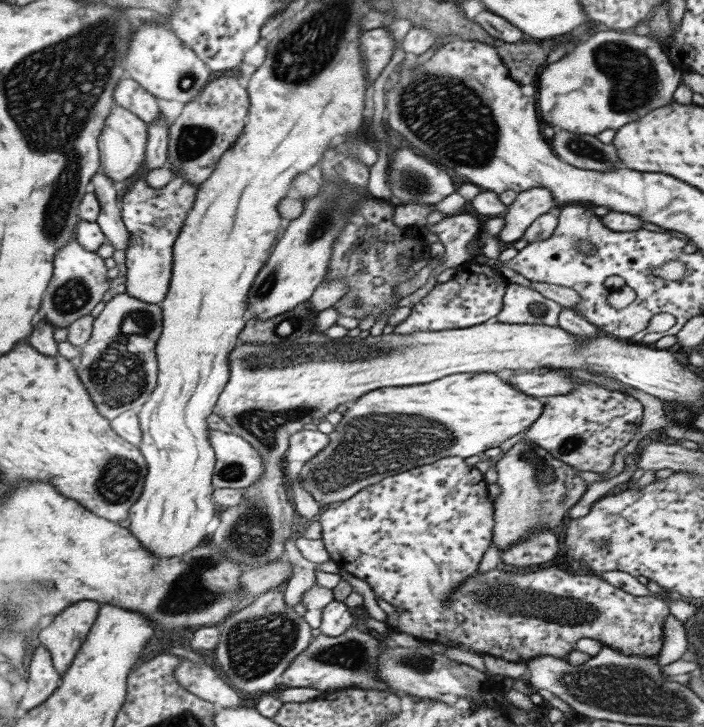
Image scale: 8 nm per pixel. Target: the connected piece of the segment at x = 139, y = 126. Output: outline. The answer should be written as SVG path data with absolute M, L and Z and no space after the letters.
M114 105L103 120L103 126L98 136L99 167L101 172L113 184L128 186L133 180L137 168L145 158L145 145L147 138L146 123L129 110Z

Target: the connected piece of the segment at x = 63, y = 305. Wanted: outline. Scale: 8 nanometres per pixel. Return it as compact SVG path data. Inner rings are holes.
M72 237L53 258L52 276L43 293L38 318L51 324L55 330L66 329L71 322L86 316L98 302L102 301L103 293L109 290L109 286L110 280L107 279L104 260L96 253L86 252Z

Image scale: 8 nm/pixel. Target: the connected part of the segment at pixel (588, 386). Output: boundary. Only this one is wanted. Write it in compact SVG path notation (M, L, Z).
M578 381L577 388L573 388L571 392L557 397L543 397L541 403L543 403L541 414L531 426L528 426L522 438L529 440L541 451L547 451L555 460L589 472L605 472L613 463L613 456L617 450L633 439L642 421L643 408L639 400L625 392L605 389L591 382Z

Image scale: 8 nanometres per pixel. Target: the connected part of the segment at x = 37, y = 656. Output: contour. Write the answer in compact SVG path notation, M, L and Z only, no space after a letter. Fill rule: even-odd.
M34 643L34 651L27 668L27 688L18 702L21 710L31 710L47 700L60 683L60 675L53 668L47 649Z

